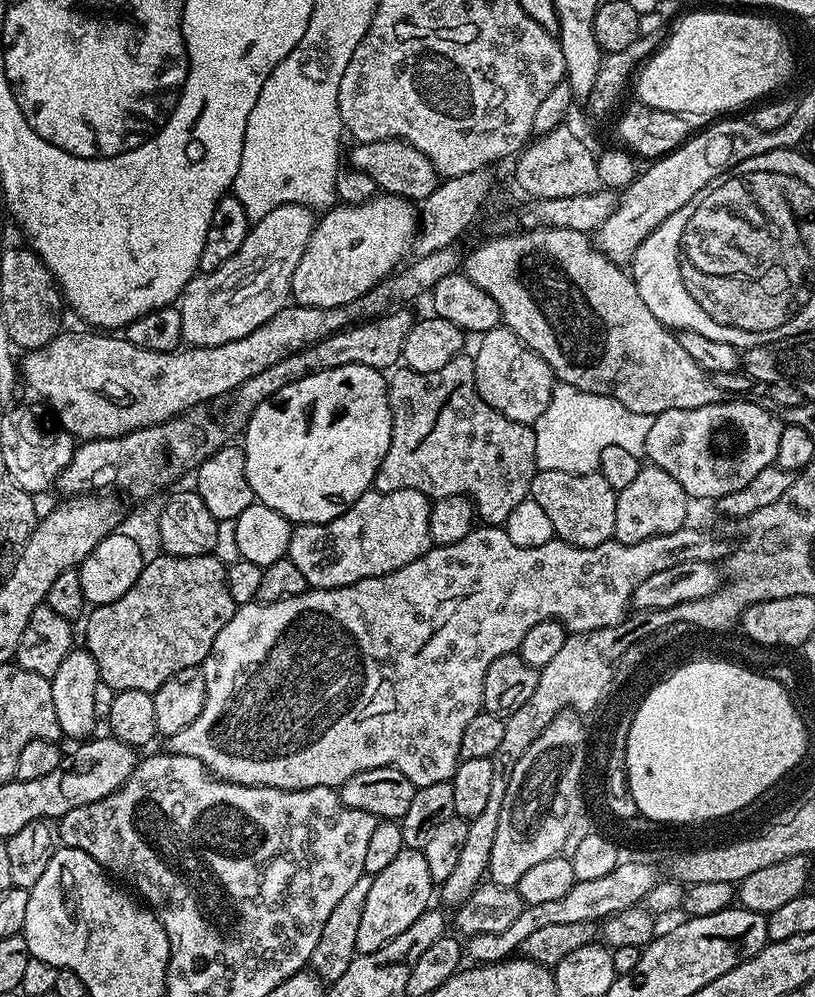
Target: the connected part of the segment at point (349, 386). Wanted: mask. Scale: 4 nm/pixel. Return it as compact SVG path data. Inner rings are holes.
M361 364L322 370L282 386L278 394L266 398L250 414L242 433L246 478L250 478L250 490L254 490L256 500L270 506L270 510L278 510L293 525L328 524L375 485L391 441L392 407L388 405L385 373Z

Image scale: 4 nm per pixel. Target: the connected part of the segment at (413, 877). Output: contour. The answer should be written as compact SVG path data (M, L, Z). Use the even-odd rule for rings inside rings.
M404 848L386 870L372 877L370 894L366 894L366 906L362 906L362 922L358 925L356 939L357 953L373 952L390 938L398 938L406 926L414 922L425 912L434 900L434 885L430 878L430 869L426 867L426 858L418 848Z

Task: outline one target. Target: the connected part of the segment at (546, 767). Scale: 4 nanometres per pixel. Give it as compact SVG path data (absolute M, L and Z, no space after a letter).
M561 714L555 716L542 730L538 738L518 758L508 776L506 794L502 798L502 810L498 814L498 830L494 830L494 848L490 850L487 879L498 886L515 888L516 884L538 862L560 855L565 845L566 836L576 816L581 815L582 785L580 779L584 773L586 755L586 728L575 715Z

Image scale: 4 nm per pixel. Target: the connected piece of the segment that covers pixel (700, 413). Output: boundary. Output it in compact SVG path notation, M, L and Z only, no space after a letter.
M725 399L719 404L698 406L698 410L666 410L654 416L654 426L646 437L644 456L655 467L666 470L682 490L693 500L715 502L734 490L742 490L758 476L762 470L773 467L778 454L778 442L782 424L774 415L771 416L760 404L751 404L748 400Z

